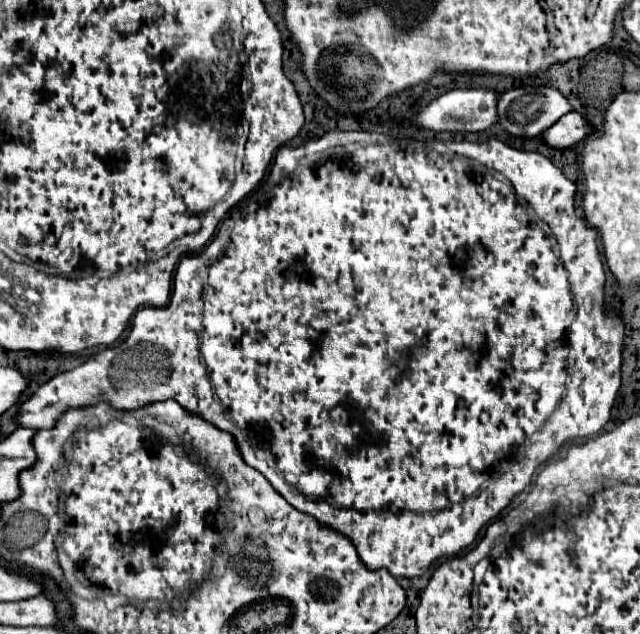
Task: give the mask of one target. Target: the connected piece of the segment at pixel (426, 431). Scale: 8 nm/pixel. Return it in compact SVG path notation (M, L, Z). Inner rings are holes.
M336 129L316 141L308 141L306 145L295 148L282 146L276 153L268 179L246 197L246 203L240 201L234 207L230 219L224 221L212 243L200 255L184 257L180 261L174 275L174 291L182 291L178 293L182 297L174 301L172 293L166 307L140 309L128 337L118 347L104 349L84 365L42 383L38 391L20 405L16 423L28 429L52 427L60 411L94 405L100 399L106 399L114 409L126 411L152 401L176 399L182 407L202 415L218 429L232 433L244 461L250 467L262 471L270 485L294 509L308 513L322 525L350 537L360 559L368 567L386 567L394 577L418 577L438 557L448 557L468 547L476 539L480 527L498 517L498 513L508 507L510 501L530 483L536 473L536 465L550 459L564 441L595 437L610 419L610 409L620 387L624 325L604 305L606 273L596 245L596 231L586 225L582 217L578 217L574 195L576 185L566 179L550 159L540 153L512 149L498 139L481 143L467 140L398 141L374 131L344 132ZM250 323L254 323L254 355L250 355ZM210 379L222 407L216 399L212 399ZM532 435L542 439L542 449L528 443Z

